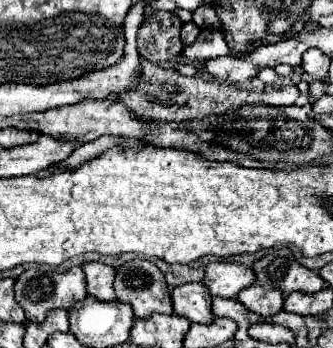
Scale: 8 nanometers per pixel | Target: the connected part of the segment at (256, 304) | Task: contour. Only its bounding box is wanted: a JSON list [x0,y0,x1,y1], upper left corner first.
[237,284,283,318]

